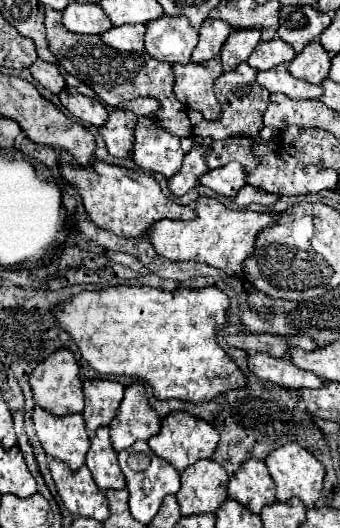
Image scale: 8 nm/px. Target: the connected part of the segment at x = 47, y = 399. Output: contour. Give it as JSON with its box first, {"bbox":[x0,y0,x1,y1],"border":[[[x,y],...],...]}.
{"bbox":[30,349,84,415],"border":[[[58,349],[52,353],[52,357],[44,359],[32,373],[30,385],[34,391],[34,401],[38,407],[44,407],[52,411],[54,415],[70,415],[70,413],[82,413],[84,409],[84,395],[82,395],[82,383],[78,375],[78,363],[70,349]]]}

